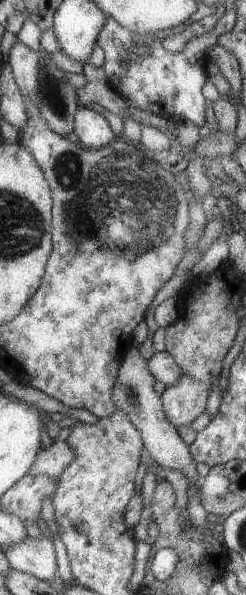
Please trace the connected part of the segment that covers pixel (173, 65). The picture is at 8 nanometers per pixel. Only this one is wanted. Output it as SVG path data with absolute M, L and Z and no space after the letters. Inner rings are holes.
M106 17L96 39L96 45L103 50L105 56L105 66L102 70L112 88L121 97L128 99L131 106L148 114L163 116L165 120L178 124L187 120L199 129L206 122L205 99L201 94L207 76L205 50L209 46L216 45L216 37L209 32L204 33L191 38L180 52L168 53L163 50L161 42L171 34L175 35L175 32L161 30L155 34L134 34L131 30L120 26L113 18ZM135 40L147 44L151 52L147 60L142 59L132 70L128 70L121 62L117 63L117 60L121 60L123 50L129 48Z

